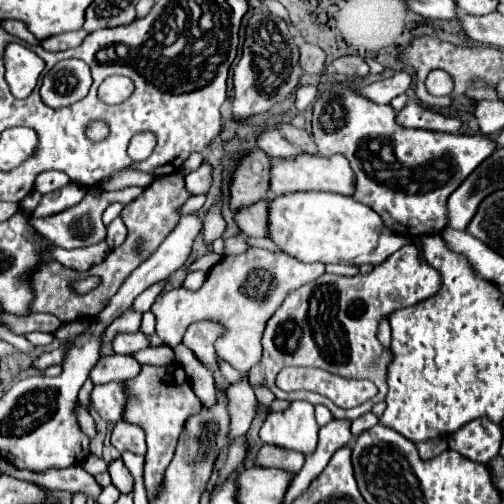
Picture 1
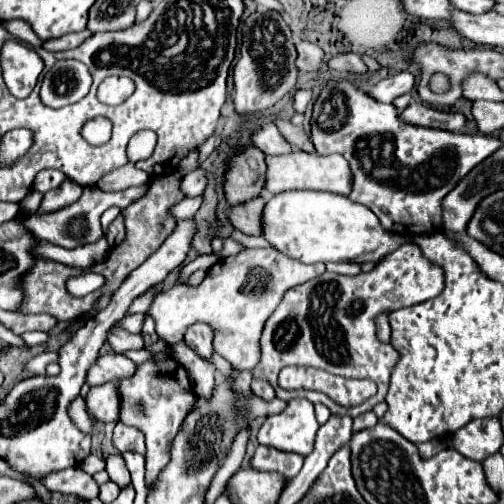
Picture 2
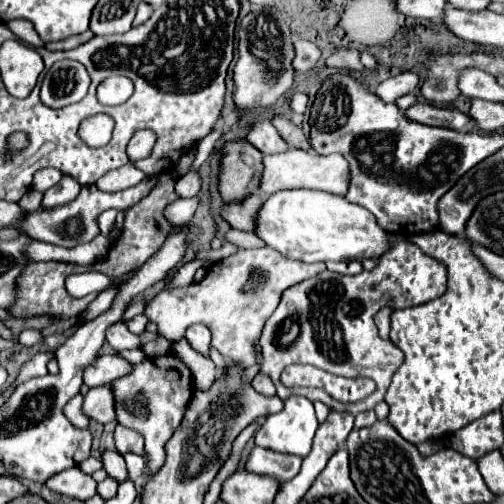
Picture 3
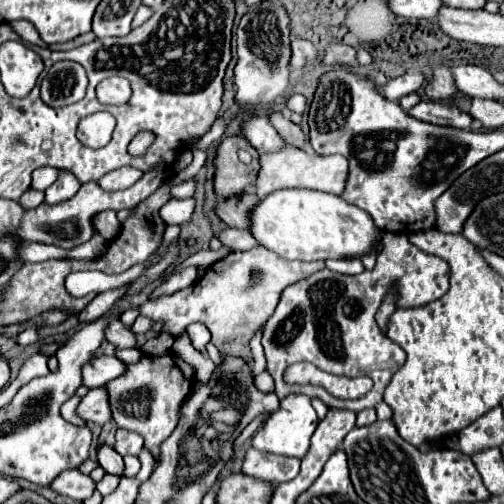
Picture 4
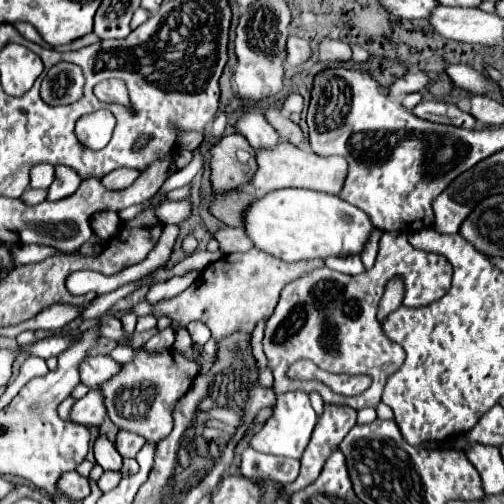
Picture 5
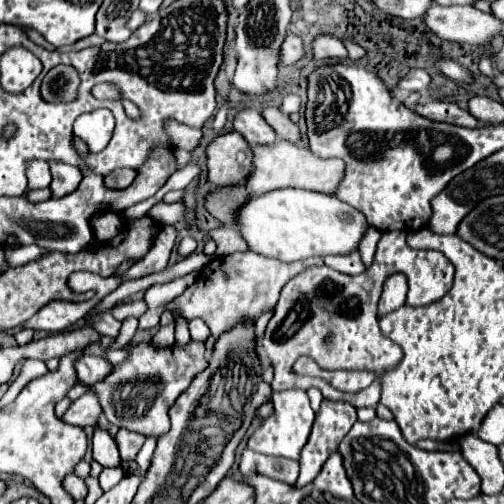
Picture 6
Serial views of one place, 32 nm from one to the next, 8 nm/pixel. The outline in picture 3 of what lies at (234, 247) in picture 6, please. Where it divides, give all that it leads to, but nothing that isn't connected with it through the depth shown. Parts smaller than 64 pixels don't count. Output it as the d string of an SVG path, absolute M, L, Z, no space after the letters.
M234 228L224 234L222 242L230 242L230 244L234 244L238 248L258 248L258 246L264 246L264 242L260 238L256 238L256 234L234 230Z

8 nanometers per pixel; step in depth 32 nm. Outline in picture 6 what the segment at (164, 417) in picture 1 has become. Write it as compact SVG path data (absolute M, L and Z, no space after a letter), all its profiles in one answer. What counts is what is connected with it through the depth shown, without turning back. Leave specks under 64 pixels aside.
M190 340L184 346L174 342L172 346L164 348L158 348L152 342L130 344L128 358L118 364L104 380L86 388L98 396L104 416L110 424L158 438L168 430L168 408L188 388L192 378L208 366L204 352L206 346L198 340Z

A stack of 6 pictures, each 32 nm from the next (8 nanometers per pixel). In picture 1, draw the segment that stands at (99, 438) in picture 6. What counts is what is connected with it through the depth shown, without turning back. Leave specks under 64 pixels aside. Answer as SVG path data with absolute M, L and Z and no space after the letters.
M122 458L112 460L112 462L108 464L108 474L110 474L110 478L112 478L112 484L116 484L116 488L118 488L120 492L132 492L134 480L132 480L128 468L124 466Z

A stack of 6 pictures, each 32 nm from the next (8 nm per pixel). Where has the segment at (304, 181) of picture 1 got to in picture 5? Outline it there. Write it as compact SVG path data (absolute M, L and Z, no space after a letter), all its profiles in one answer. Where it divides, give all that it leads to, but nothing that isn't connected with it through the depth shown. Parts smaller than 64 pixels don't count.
M280 142L274 148L260 148L256 150L256 164L258 170L254 174L254 178L250 180L250 188L254 192L256 198L278 190L278 188L308 188L308 190L316 190L316 192L326 192L326 194L338 194L342 188L342 182L346 178L346 160L340 156L316 156L314 152L305 150L288 144L288 142Z

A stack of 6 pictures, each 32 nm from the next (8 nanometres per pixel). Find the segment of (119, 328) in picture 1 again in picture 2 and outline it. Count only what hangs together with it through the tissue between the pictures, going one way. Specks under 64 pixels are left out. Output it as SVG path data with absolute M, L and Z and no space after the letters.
M134 314L134 316L124 316L118 326L126 328L128 332L134 332L134 334L140 334L142 332L142 326L144 326L144 316L142 314Z

